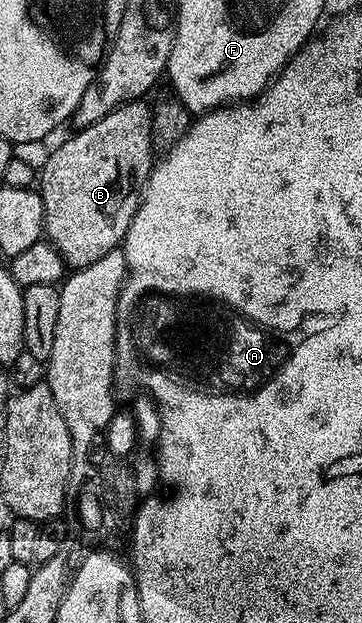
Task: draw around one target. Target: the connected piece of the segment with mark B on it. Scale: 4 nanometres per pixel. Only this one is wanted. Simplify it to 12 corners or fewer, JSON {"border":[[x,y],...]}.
{"border":[[146,101],[41,166],[46,241],[80,270],[123,245],[153,165]]}

